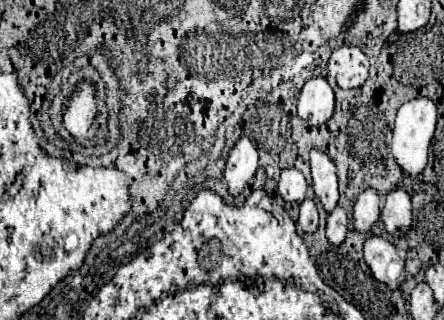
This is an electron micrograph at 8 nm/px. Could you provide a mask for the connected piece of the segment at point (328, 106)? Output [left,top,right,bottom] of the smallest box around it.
[298,77,334,127]

